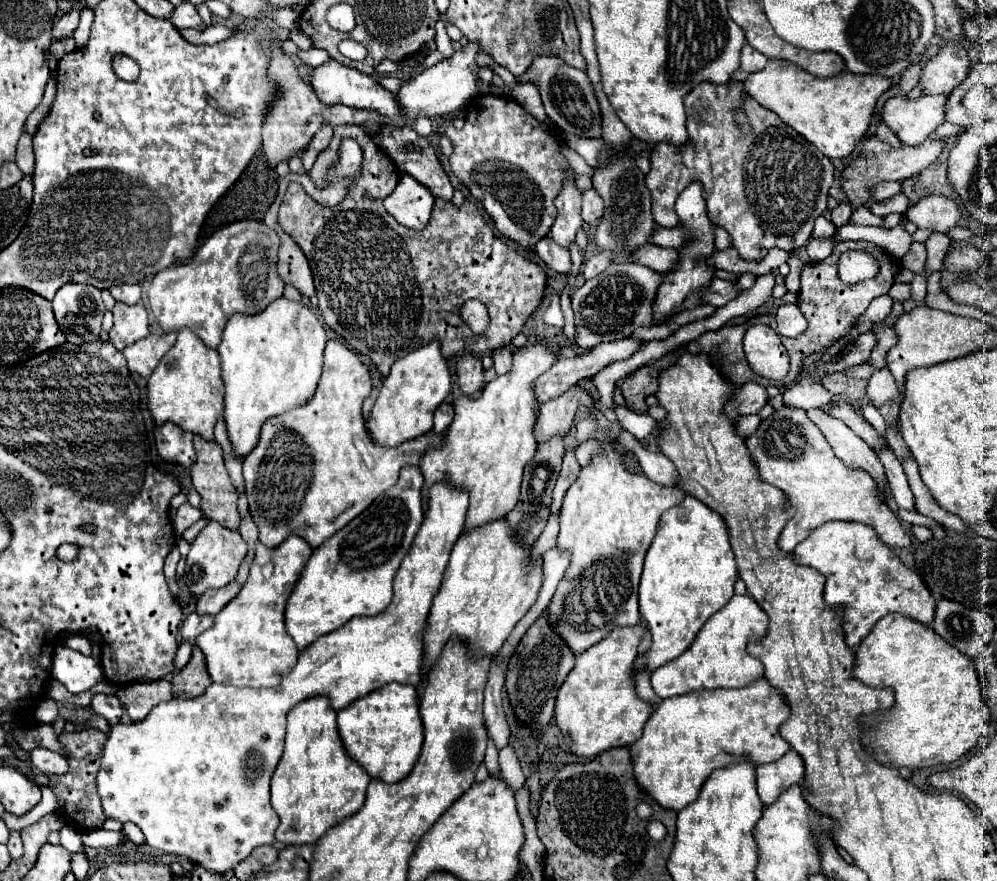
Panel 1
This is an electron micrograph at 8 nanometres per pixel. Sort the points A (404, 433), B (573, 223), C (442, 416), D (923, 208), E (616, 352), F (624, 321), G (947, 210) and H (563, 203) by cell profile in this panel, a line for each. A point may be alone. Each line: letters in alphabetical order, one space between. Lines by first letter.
A
B H
C
D G
E
F

